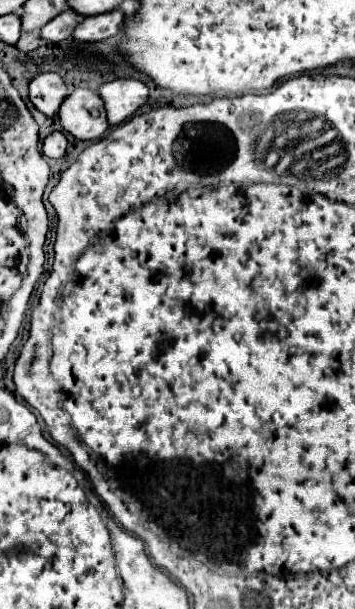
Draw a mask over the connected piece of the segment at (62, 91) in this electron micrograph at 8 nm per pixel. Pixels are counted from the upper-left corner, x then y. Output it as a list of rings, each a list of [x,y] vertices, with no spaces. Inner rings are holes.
[[[42,73],[42,75],[32,79],[30,101],[46,117],[54,117],[64,99],[66,99],[66,85],[64,85],[64,79],[60,75]]]

